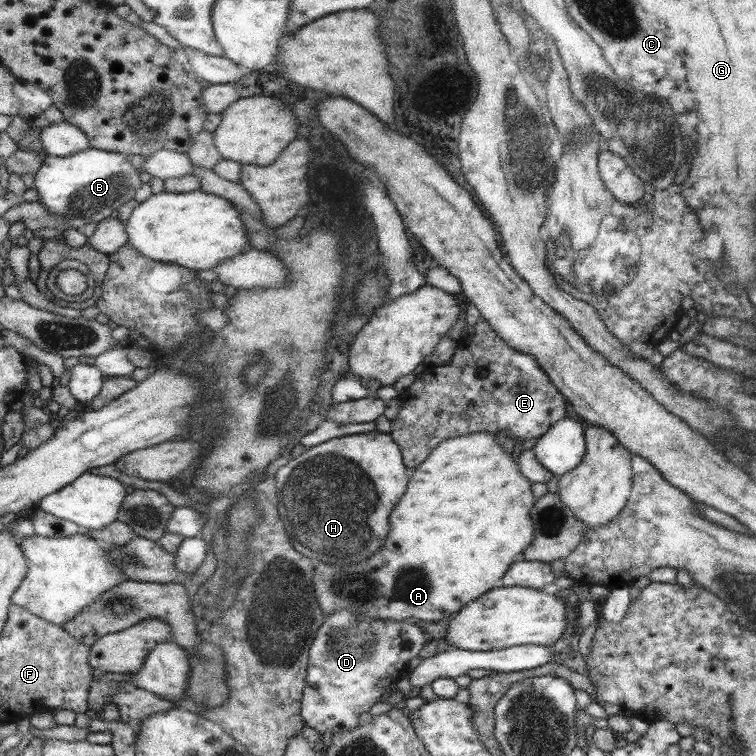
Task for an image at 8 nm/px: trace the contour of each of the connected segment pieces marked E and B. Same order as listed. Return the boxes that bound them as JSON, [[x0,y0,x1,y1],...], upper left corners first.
[[388,317,567,468],[34,148,143,229]]

